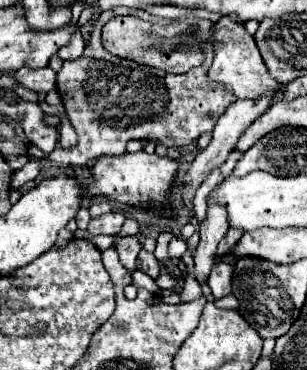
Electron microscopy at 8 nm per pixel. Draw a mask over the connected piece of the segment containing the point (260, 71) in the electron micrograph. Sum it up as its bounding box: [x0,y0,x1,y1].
[208,22,276,98]

